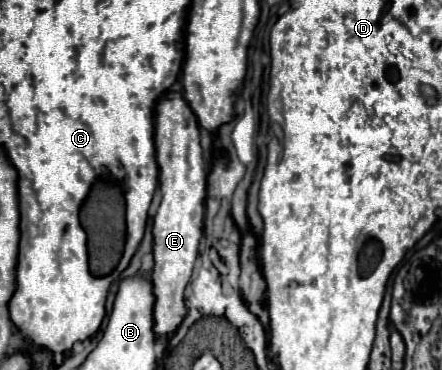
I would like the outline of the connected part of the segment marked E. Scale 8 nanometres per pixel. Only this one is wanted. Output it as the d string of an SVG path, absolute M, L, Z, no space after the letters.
M167 93L157 105L155 119L155 149L159 165L159 189L163 193L163 199L153 219L155 265L149 277L155 293L153 331L161 339L173 337L187 315L185 287L191 281L193 265L199 255L199 241L203 237L205 169L197 131L197 119L185 99L179 93Z

